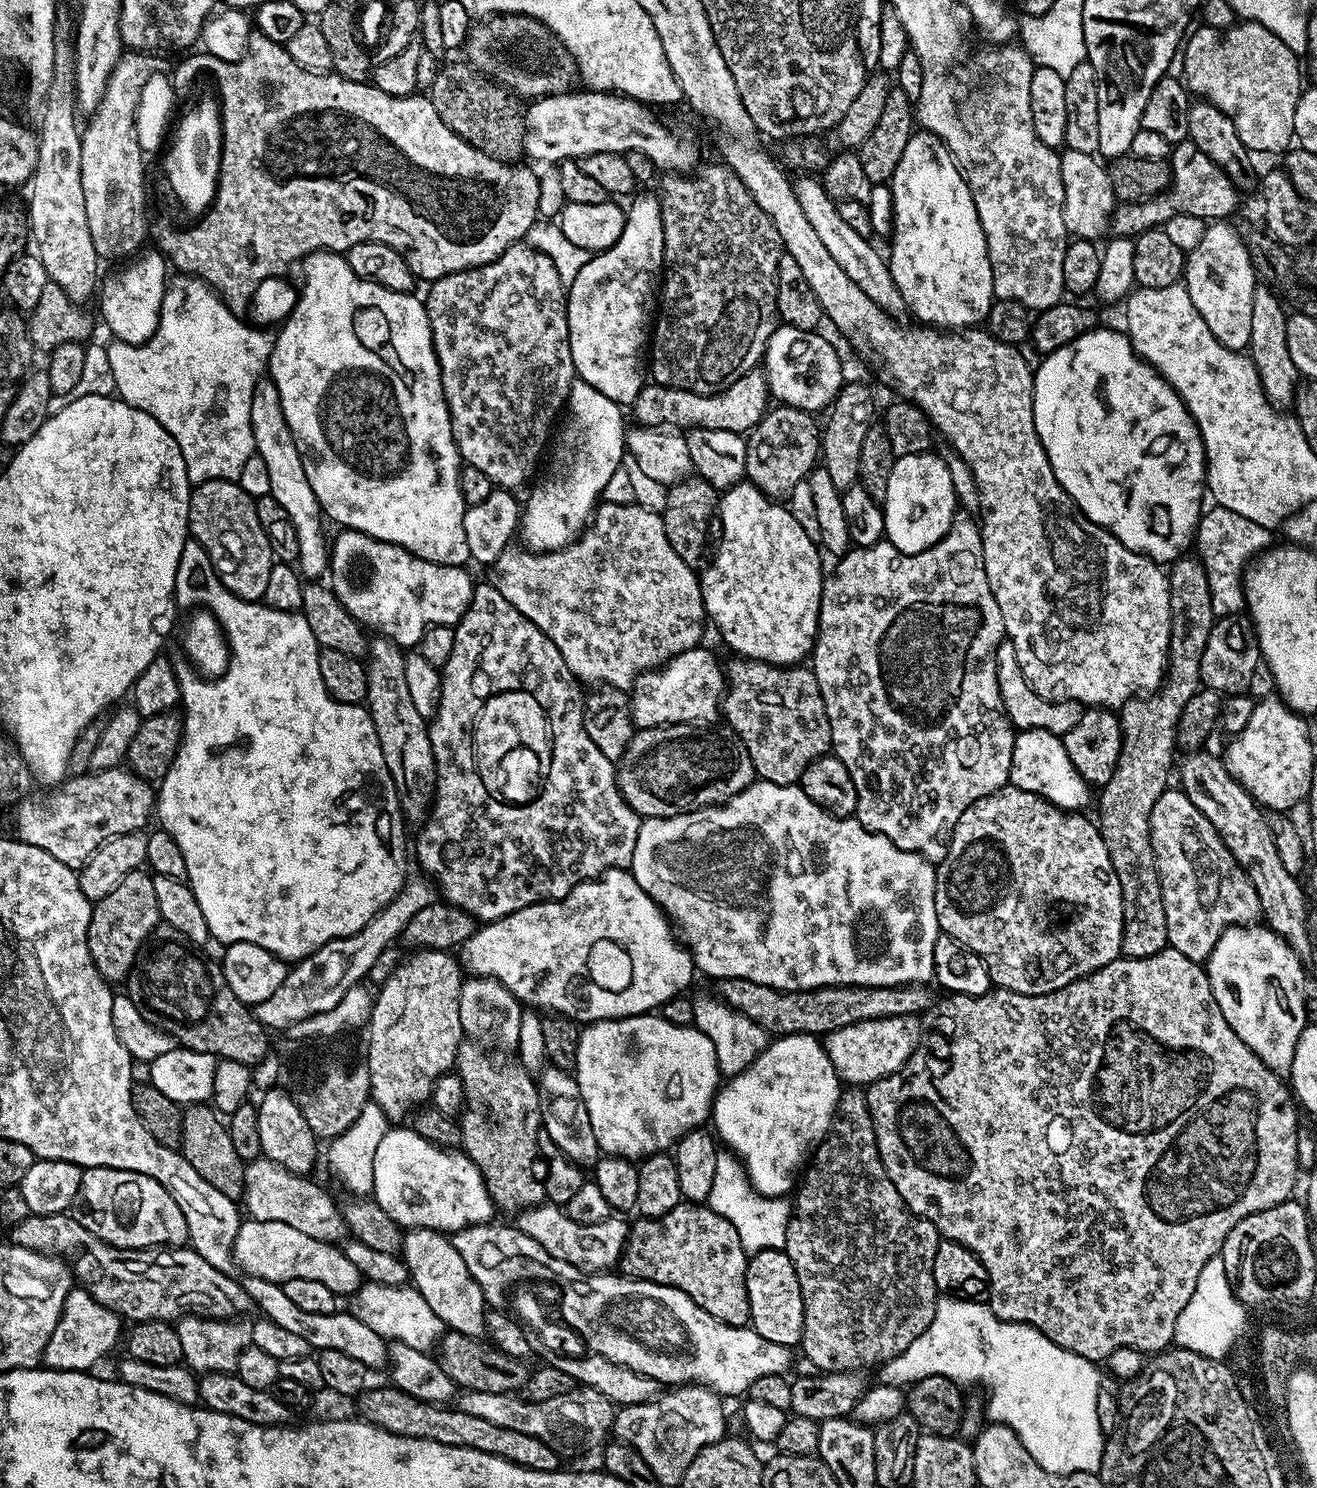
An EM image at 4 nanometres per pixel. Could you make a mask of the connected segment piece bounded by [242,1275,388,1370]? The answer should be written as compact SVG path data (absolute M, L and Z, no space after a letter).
M245 1275L242 1280L244 1289L250 1294L257 1309L261 1308L267 1319L278 1322L278 1326L306 1338L313 1350L342 1350L342 1354L350 1354L350 1358L358 1358L370 1370L384 1368L388 1363L388 1347L386 1341L366 1322L362 1322L348 1310L337 1310L330 1314L306 1314L306 1310L298 1310L290 1298L286 1298L281 1285L263 1280L257 1276Z

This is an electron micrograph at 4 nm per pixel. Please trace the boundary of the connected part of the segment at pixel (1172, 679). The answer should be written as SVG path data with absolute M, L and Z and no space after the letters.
M1188 559L1175 561L1167 573L1172 603L1172 633L1166 679L1155 692L1141 694L1119 708L1122 750L1110 782L1106 782L1098 792L1098 827L1122 886L1124 937L1120 950L1125 957L1133 960L1153 956L1168 947L1166 910L1150 838L1150 814L1154 810L1154 802L1158 802L1160 795L1169 787L1168 775L1174 772L1172 751L1178 748L1178 718L1186 702L1190 702L1190 698L1194 698L1202 687L1202 650L1206 650L1206 638L1210 638L1212 625L1217 621L1211 609L1206 570L1199 559Z

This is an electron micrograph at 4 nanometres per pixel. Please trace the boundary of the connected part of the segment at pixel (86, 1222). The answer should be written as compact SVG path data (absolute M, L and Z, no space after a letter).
M117 1168L83 1169L81 1186L70 1207L70 1215L90 1234L119 1248L158 1248L188 1244L188 1227L178 1202L161 1184L146 1174Z

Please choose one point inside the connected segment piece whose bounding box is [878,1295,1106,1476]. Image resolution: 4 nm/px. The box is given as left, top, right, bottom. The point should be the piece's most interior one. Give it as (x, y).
(1046, 1394)

